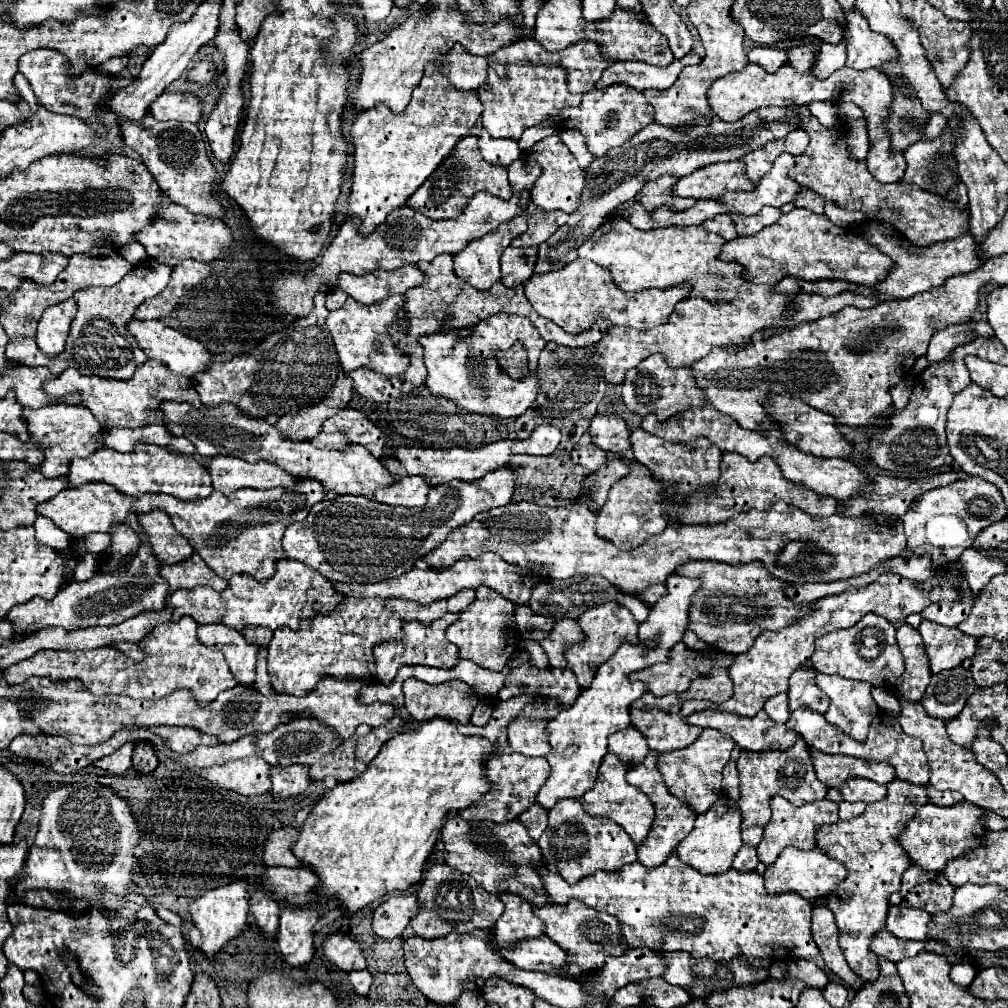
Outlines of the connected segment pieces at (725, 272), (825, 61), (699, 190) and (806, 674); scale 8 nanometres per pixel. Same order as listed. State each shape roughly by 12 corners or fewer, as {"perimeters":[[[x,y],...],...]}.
{"perimeters":[[[605,221],[581,245],[623,291],[695,281],[727,301],[743,267],[705,227]],[[845,41],[821,43],[813,69],[817,79],[845,67]],[[741,161],[713,163],[679,179],[673,193],[715,199],[751,191]],[[817,671],[789,677],[789,707],[825,713],[829,697],[815,685]]]}

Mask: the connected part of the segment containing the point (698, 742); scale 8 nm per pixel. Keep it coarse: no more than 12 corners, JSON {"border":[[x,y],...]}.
{"border":[[703,729],[659,753],[669,793],[701,815],[721,795],[735,745]]}

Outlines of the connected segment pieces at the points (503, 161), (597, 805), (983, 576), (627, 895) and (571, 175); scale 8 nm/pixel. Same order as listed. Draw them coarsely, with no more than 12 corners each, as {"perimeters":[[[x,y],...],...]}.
{"perimeters":[[[483,127],[475,131],[487,163],[509,167],[521,157],[513,139],[493,139]],[[617,755],[601,761],[583,809],[607,817],[639,845],[655,809],[627,783]],[[967,549],[959,561],[967,567],[973,597],[993,575],[1007,571],[1001,559],[979,559]],[[759,873],[547,875],[621,923],[627,949],[811,959],[813,905]],[[557,135],[529,155],[541,165],[531,197],[543,211],[571,213],[585,187],[573,153]]]}

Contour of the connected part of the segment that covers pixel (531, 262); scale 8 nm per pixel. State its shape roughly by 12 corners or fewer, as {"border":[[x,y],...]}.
{"border":[[507,247],[501,257],[501,281],[507,287],[533,275],[539,247]]}

